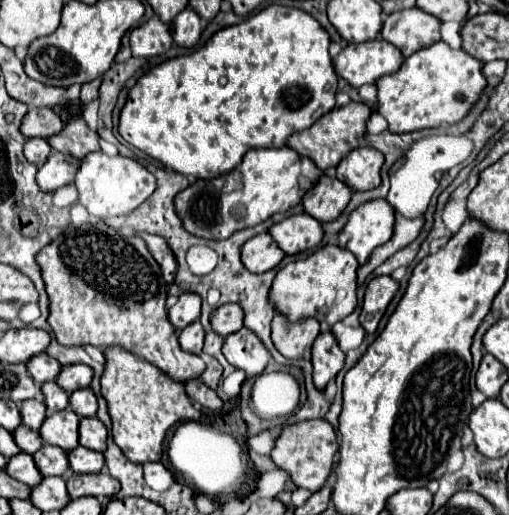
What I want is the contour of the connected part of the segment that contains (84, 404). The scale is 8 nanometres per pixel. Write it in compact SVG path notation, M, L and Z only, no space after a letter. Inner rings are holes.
M89 388L75 390L75 392L69 396L69 404L71 404L73 412L75 412L79 418L95 416L95 412L97 412L97 398L95 398L95 394L93 394Z

